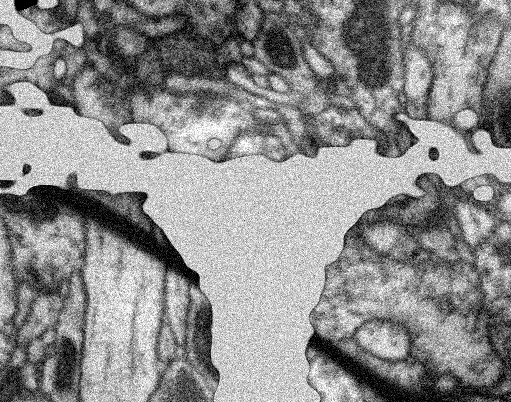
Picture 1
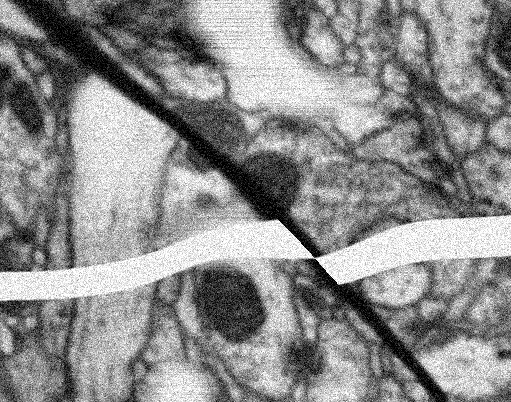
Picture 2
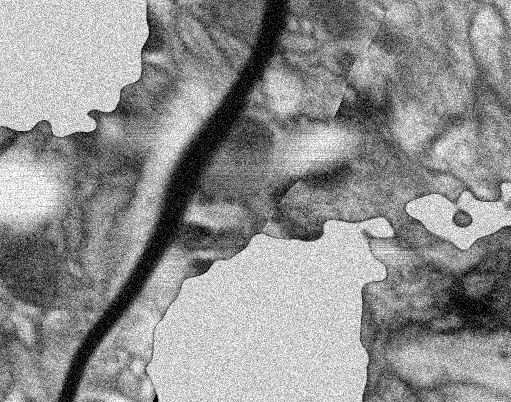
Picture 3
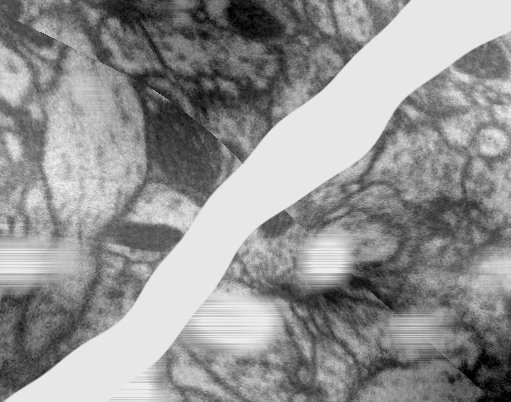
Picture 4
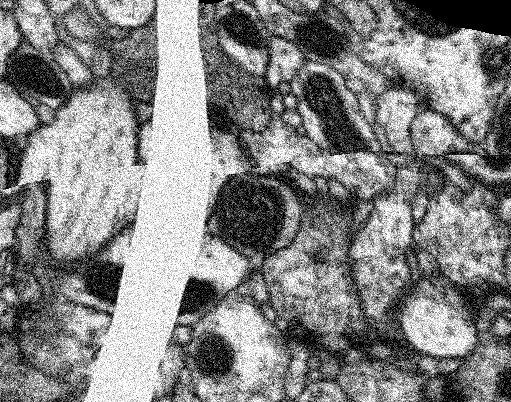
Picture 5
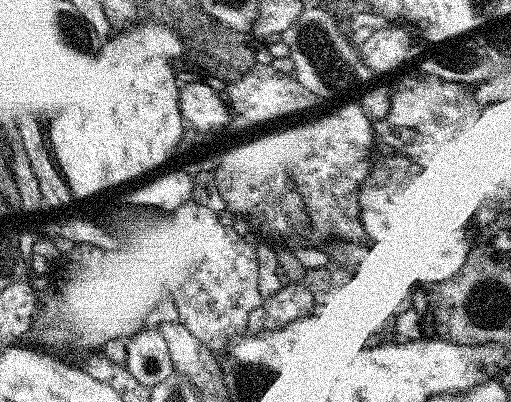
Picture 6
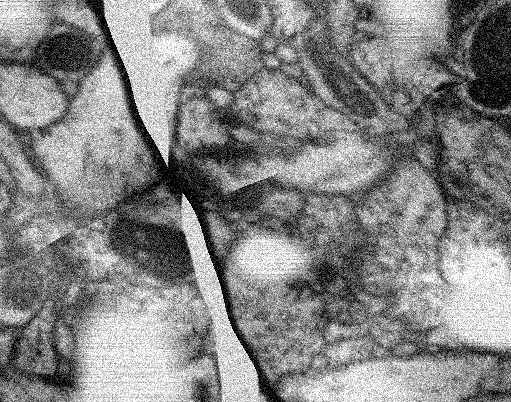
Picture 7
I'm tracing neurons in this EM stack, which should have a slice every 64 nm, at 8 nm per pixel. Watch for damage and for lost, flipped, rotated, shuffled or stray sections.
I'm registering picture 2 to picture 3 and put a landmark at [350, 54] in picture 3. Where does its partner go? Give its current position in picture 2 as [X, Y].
[311, 51]

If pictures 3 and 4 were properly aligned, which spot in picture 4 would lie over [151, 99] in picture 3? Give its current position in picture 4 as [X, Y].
[42, 102]

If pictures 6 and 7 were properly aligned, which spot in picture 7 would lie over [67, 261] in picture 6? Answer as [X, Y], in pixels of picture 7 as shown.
[100, 291]

